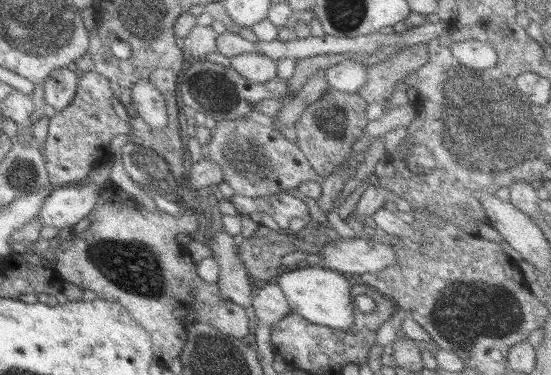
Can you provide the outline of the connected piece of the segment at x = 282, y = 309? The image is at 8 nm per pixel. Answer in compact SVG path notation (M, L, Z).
M273 280L256 285L250 302L251 314L271 331L272 327L290 311L283 292Z

